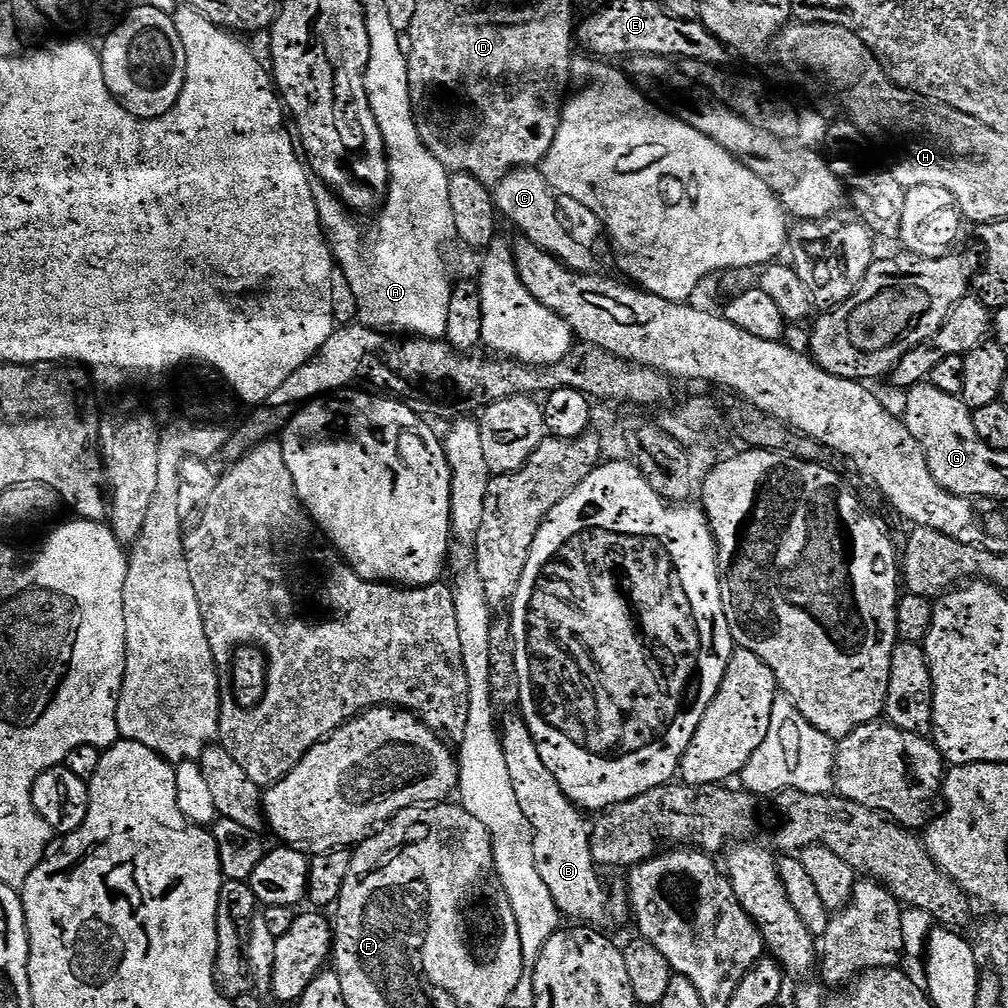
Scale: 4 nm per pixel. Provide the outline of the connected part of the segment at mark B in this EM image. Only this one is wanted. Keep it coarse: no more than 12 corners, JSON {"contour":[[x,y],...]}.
{"contour":[[523,715],[500,741],[534,834],[534,866],[557,910],[600,926],[585,813],[546,770]]}

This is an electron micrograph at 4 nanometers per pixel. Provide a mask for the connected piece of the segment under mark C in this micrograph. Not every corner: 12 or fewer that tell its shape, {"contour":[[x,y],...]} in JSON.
{"contour":[[515,168],[495,185],[496,211],[572,269],[595,269],[570,236],[543,171]]}

